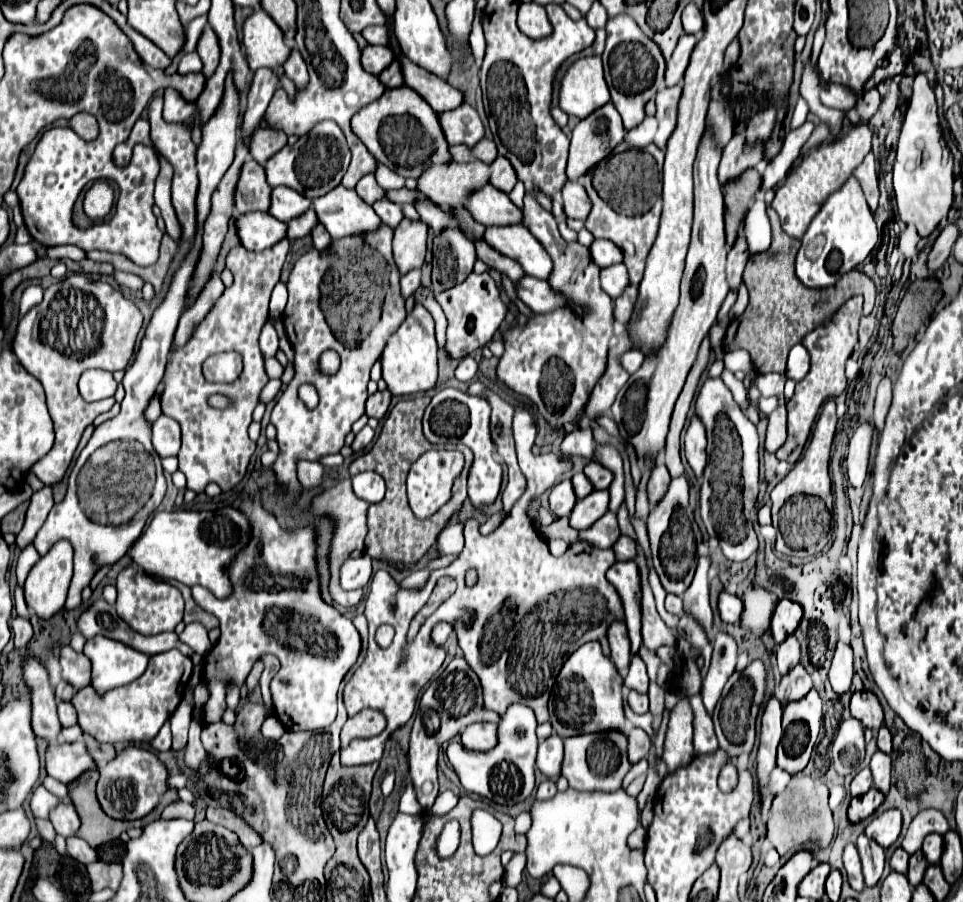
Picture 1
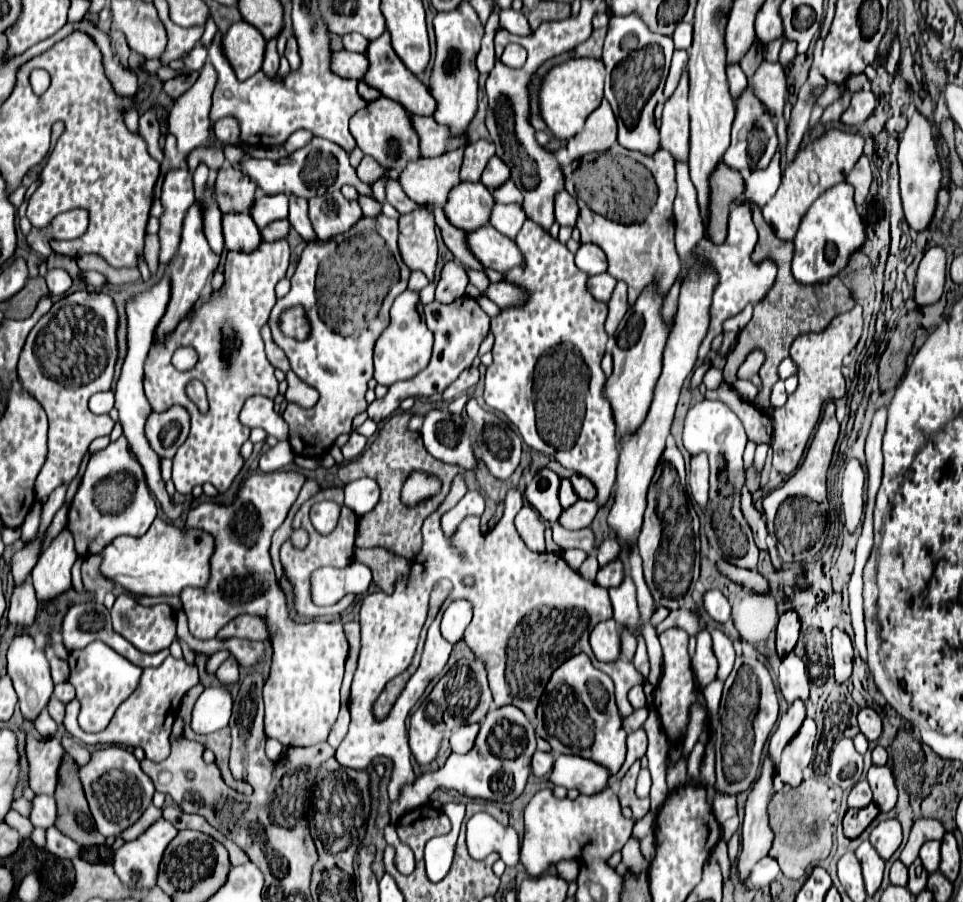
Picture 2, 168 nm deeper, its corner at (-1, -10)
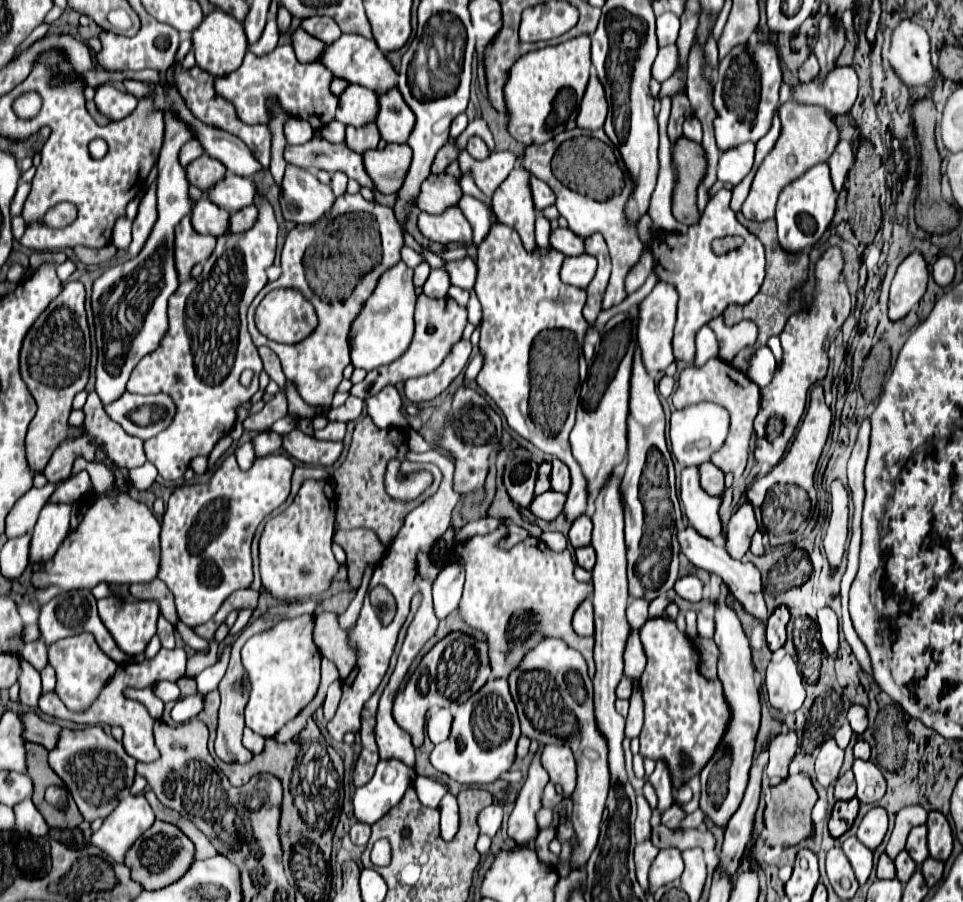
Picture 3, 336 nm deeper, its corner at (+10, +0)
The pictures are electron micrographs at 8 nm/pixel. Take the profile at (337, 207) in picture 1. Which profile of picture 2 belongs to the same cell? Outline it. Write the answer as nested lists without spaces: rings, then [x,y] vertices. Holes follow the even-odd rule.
[[[340,192],[318,196],[308,204],[318,240],[330,240],[338,236],[338,232],[346,232],[364,216],[360,206],[354,200],[346,200]]]

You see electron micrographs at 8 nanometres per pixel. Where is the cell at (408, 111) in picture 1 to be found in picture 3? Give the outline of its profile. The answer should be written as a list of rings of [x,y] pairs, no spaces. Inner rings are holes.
[[[349,84],[347,90],[343,90],[343,94],[339,96],[339,110],[335,118],[343,124],[365,126],[369,122],[375,122],[377,112],[379,100],[375,98],[373,90]]]

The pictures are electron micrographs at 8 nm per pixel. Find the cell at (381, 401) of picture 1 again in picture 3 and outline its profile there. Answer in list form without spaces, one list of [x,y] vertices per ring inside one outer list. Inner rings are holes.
[[[419,294],[417,296],[417,304],[415,304],[415,334],[413,334],[413,340],[411,340],[411,346],[407,348],[407,352],[397,358],[395,362],[387,364],[387,366],[379,366],[371,372],[367,372],[365,380],[359,382],[359,384],[353,384],[351,388],[351,394],[365,400],[367,396],[373,396],[377,394],[381,388],[385,388],[387,384],[399,384],[399,382],[405,382],[409,378],[417,378],[417,376],[425,376],[429,372],[433,372],[441,362],[443,358],[449,354],[451,346],[461,340],[461,334],[463,334],[463,328],[467,324],[467,310],[461,308],[455,300],[451,298],[441,298],[441,300],[433,300],[425,294]]]

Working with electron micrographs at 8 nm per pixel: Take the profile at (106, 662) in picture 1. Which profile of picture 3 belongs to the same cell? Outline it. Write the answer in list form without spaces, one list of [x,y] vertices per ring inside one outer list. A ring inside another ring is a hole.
[[[87,632],[55,642],[47,650],[47,658],[57,672],[55,694],[63,700],[63,704],[67,704],[69,710],[85,710],[109,682],[107,678],[111,678],[117,670],[117,664],[99,650],[95,638],[91,638],[91,634]]]

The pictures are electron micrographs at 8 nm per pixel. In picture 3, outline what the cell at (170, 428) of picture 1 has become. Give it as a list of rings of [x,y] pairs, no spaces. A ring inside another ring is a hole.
[[[123,392],[121,398],[111,404],[103,404],[103,408],[111,420],[121,424],[127,434],[141,440],[147,440],[165,430],[175,416],[175,404],[171,398],[167,398],[167,394],[139,396]],[[135,416],[139,418],[137,422]]]

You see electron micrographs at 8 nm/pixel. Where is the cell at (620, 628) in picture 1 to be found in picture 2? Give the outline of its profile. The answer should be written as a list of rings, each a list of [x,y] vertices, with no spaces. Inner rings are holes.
[[[606,620],[602,624],[596,624],[590,634],[590,646],[594,650],[594,656],[600,662],[614,662],[620,658],[618,652],[618,624],[614,620]]]

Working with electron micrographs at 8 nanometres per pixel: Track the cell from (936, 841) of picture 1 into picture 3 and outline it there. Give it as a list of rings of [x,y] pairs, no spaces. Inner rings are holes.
[[[917,826],[917,828],[913,828],[909,832],[907,852],[917,862],[917,866],[923,864],[923,860],[929,856],[929,850],[927,850],[927,826]]]

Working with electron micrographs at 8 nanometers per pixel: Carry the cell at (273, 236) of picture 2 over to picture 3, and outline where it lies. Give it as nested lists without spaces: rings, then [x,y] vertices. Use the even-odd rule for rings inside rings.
[[[247,206],[247,208],[231,214],[229,228],[231,228],[231,232],[245,232],[255,224],[255,218],[257,218],[257,208],[255,206]]]

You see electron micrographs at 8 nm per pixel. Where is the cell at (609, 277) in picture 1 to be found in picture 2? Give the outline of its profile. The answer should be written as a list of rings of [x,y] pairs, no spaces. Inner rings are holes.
[[[608,272],[588,278],[588,290],[590,290],[592,296],[594,296],[596,300],[600,300],[600,302],[608,302],[608,300],[610,300],[610,296],[612,296],[612,292],[614,292],[614,284],[616,284],[616,280],[614,280]]]

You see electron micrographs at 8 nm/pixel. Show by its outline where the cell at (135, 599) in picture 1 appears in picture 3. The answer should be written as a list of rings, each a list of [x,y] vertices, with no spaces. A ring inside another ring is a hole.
[[[119,598],[99,600],[99,616],[127,656],[145,650],[157,630],[157,602],[119,602]]]

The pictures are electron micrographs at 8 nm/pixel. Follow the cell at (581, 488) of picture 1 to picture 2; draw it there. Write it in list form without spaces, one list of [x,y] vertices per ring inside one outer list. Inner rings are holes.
[[[562,480],[562,486],[560,486],[560,502],[562,502],[562,508],[568,508],[570,504],[578,502],[578,498],[574,496],[574,488],[572,488],[570,480]]]

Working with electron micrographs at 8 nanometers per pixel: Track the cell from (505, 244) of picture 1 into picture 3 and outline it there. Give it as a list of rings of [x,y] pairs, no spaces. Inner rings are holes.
[[[457,206],[447,208],[443,214],[421,212],[417,218],[417,226],[419,232],[431,242],[441,242],[441,244],[465,242],[467,246],[471,246],[471,224]]]

